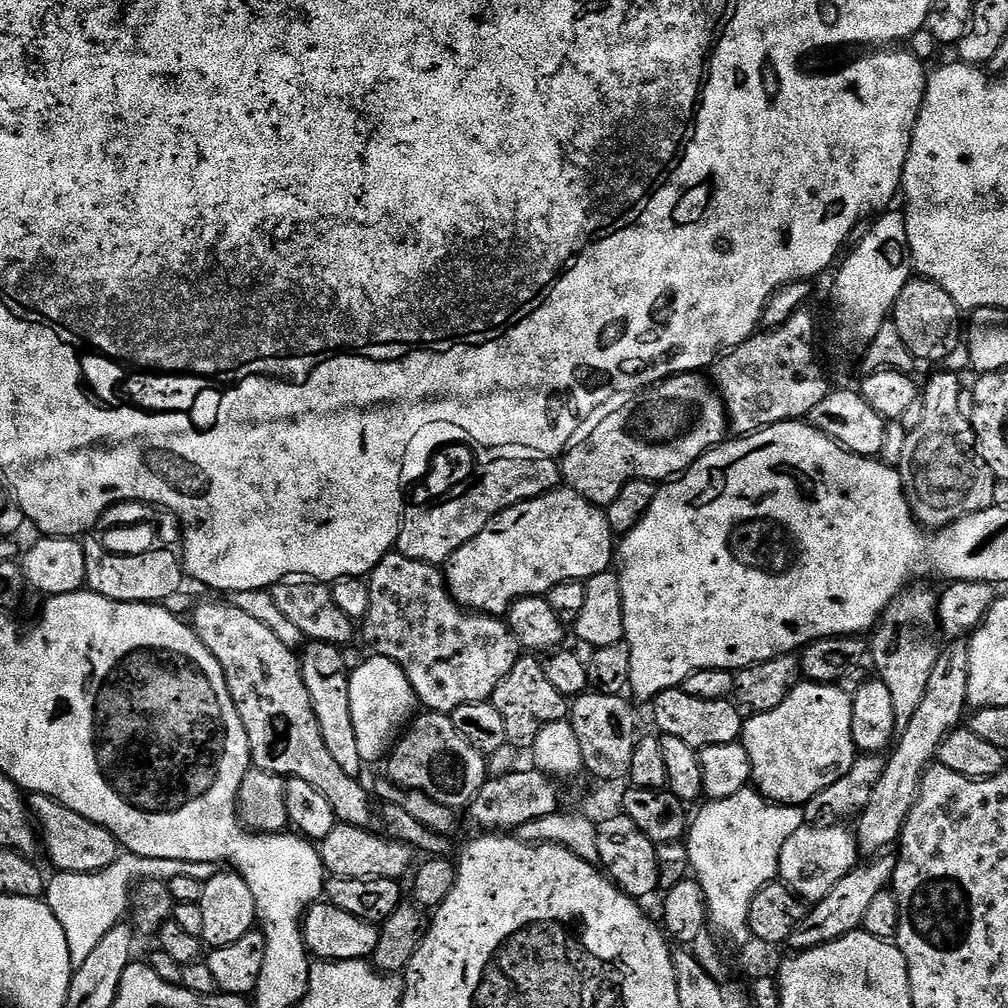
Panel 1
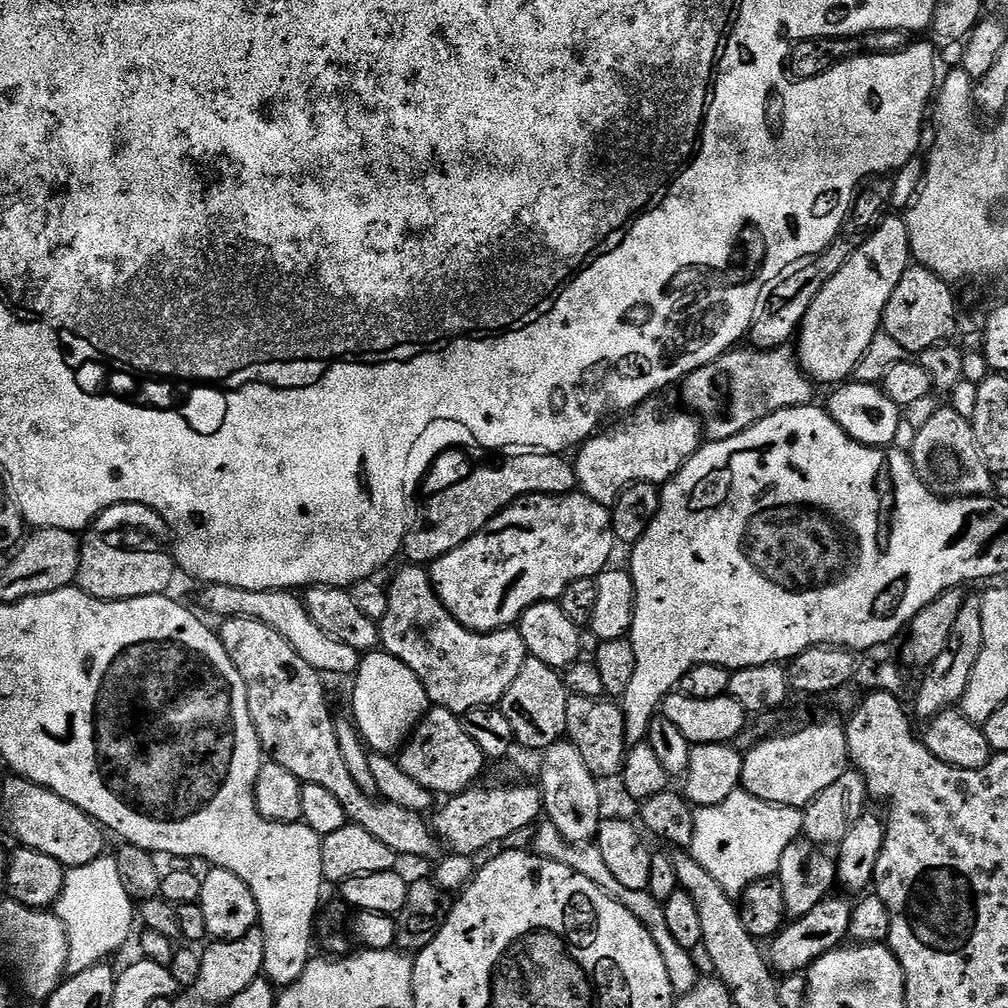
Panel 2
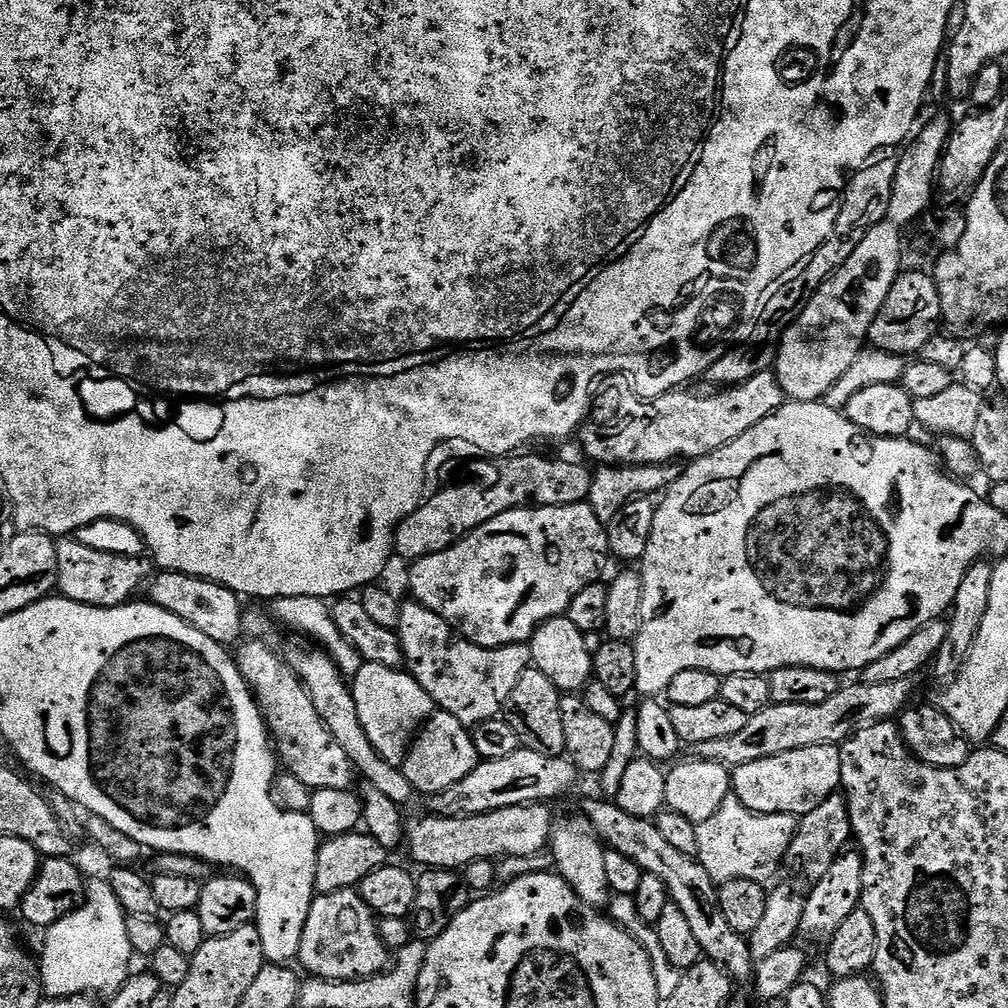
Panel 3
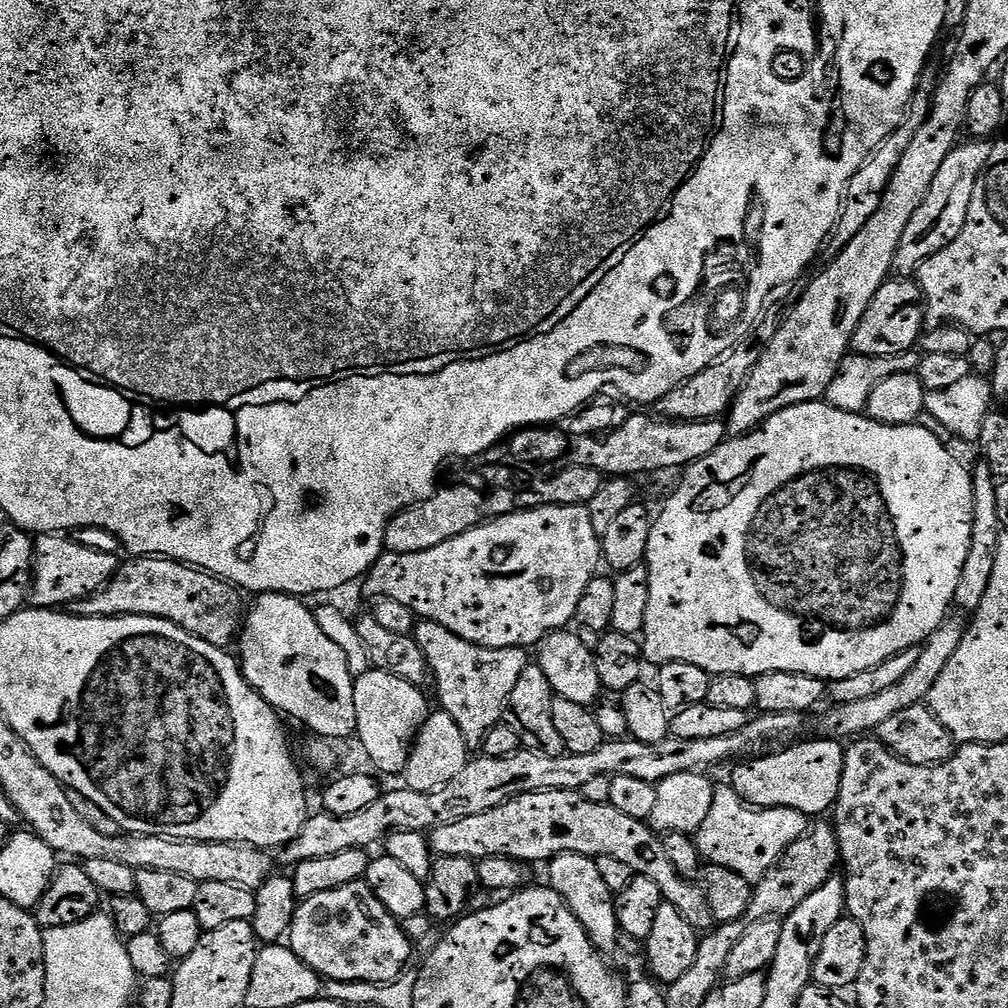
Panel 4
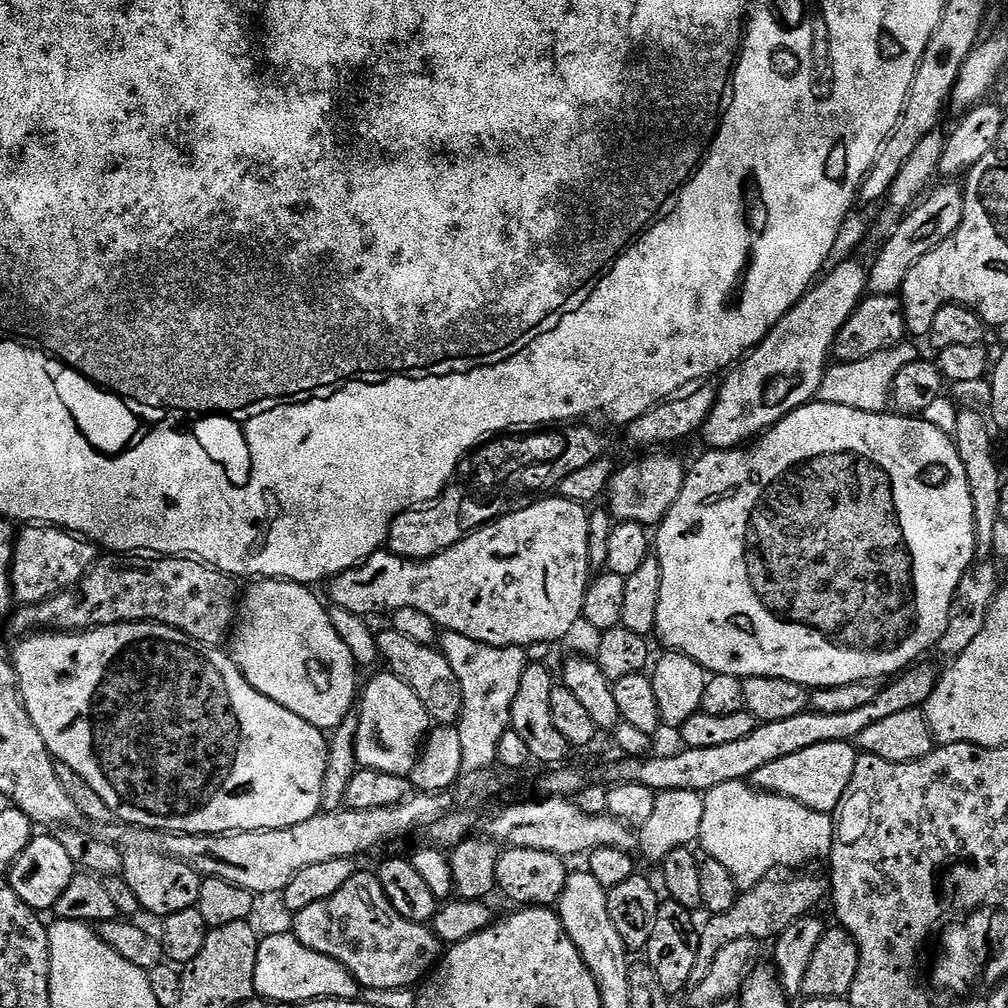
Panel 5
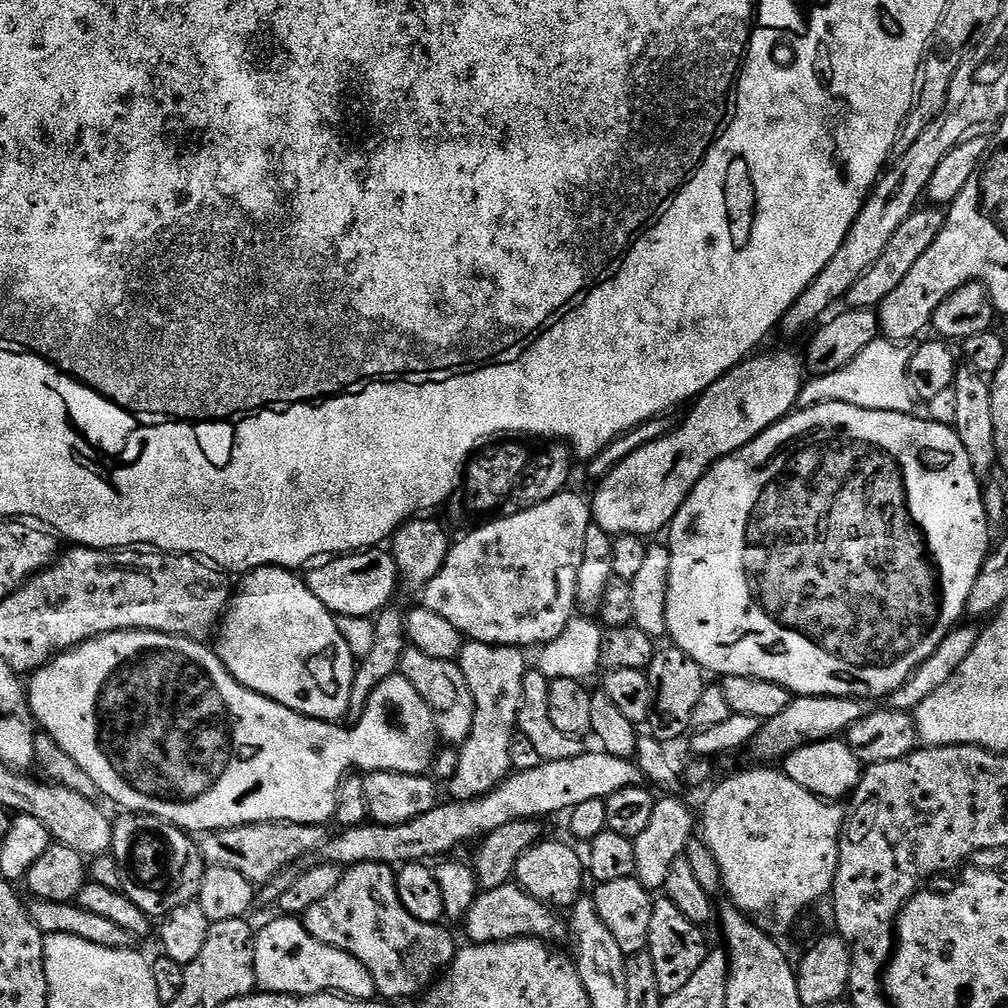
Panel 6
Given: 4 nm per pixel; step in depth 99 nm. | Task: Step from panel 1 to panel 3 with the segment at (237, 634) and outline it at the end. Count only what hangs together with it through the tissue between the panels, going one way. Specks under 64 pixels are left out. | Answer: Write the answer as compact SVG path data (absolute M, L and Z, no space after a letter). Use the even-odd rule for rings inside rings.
M247 640L235 649L234 659L242 678L248 683L257 707L260 708L260 715L264 717L279 763L288 767L285 768L287 775L298 778L298 782L305 784L309 790L348 788L350 765L346 750L338 746L334 734L330 734L318 710L314 710L314 702L296 669L287 659L283 660L270 645L263 644L260 640ZM547 803L519 804L481 816L437 816L427 814L409 823L406 848L421 869L446 868L462 870L475 860L495 861L496 856L532 856L545 851L554 827L554 815Z

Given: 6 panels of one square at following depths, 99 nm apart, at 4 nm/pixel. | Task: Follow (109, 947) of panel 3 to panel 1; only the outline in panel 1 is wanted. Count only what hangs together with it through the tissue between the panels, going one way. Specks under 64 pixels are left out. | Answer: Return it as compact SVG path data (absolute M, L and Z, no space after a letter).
M125 851L106 870L78 874L77 872L57 871L56 877L49 879L46 884L46 902L50 910L62 922L62 930L66 930L66 946L70 946L70 958L73 965L79 966L114 930L116 924L125 919L129 911L130 889L134 882L155 878L165 882L176 877L190 877L204 883L216 876L217 865L212 863L190 862L184 859L158 859L136 856L133 852Z

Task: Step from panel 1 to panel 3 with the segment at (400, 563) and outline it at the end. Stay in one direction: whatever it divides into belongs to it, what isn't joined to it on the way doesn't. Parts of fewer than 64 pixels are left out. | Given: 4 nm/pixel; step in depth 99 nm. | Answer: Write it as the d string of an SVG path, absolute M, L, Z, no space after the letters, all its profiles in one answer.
M411 598L401 603L394 631L404 651L407 671L430 694L439 711L454 714L465 726L497 719L505 711L510 690L532 664L532 650L527 643L483 648L457 636L434 610Z

